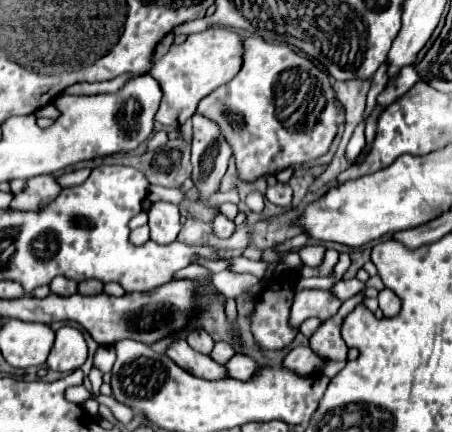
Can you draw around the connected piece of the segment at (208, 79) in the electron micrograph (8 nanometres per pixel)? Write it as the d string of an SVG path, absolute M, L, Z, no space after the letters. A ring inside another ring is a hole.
M208 28L190 34L182 44L172 44L170 50L152 66L152 76L162 86L162 104L156 120L164 126L182 126L194 112L198 102L218 86L230 82L242 66L242 38L228 28Z

